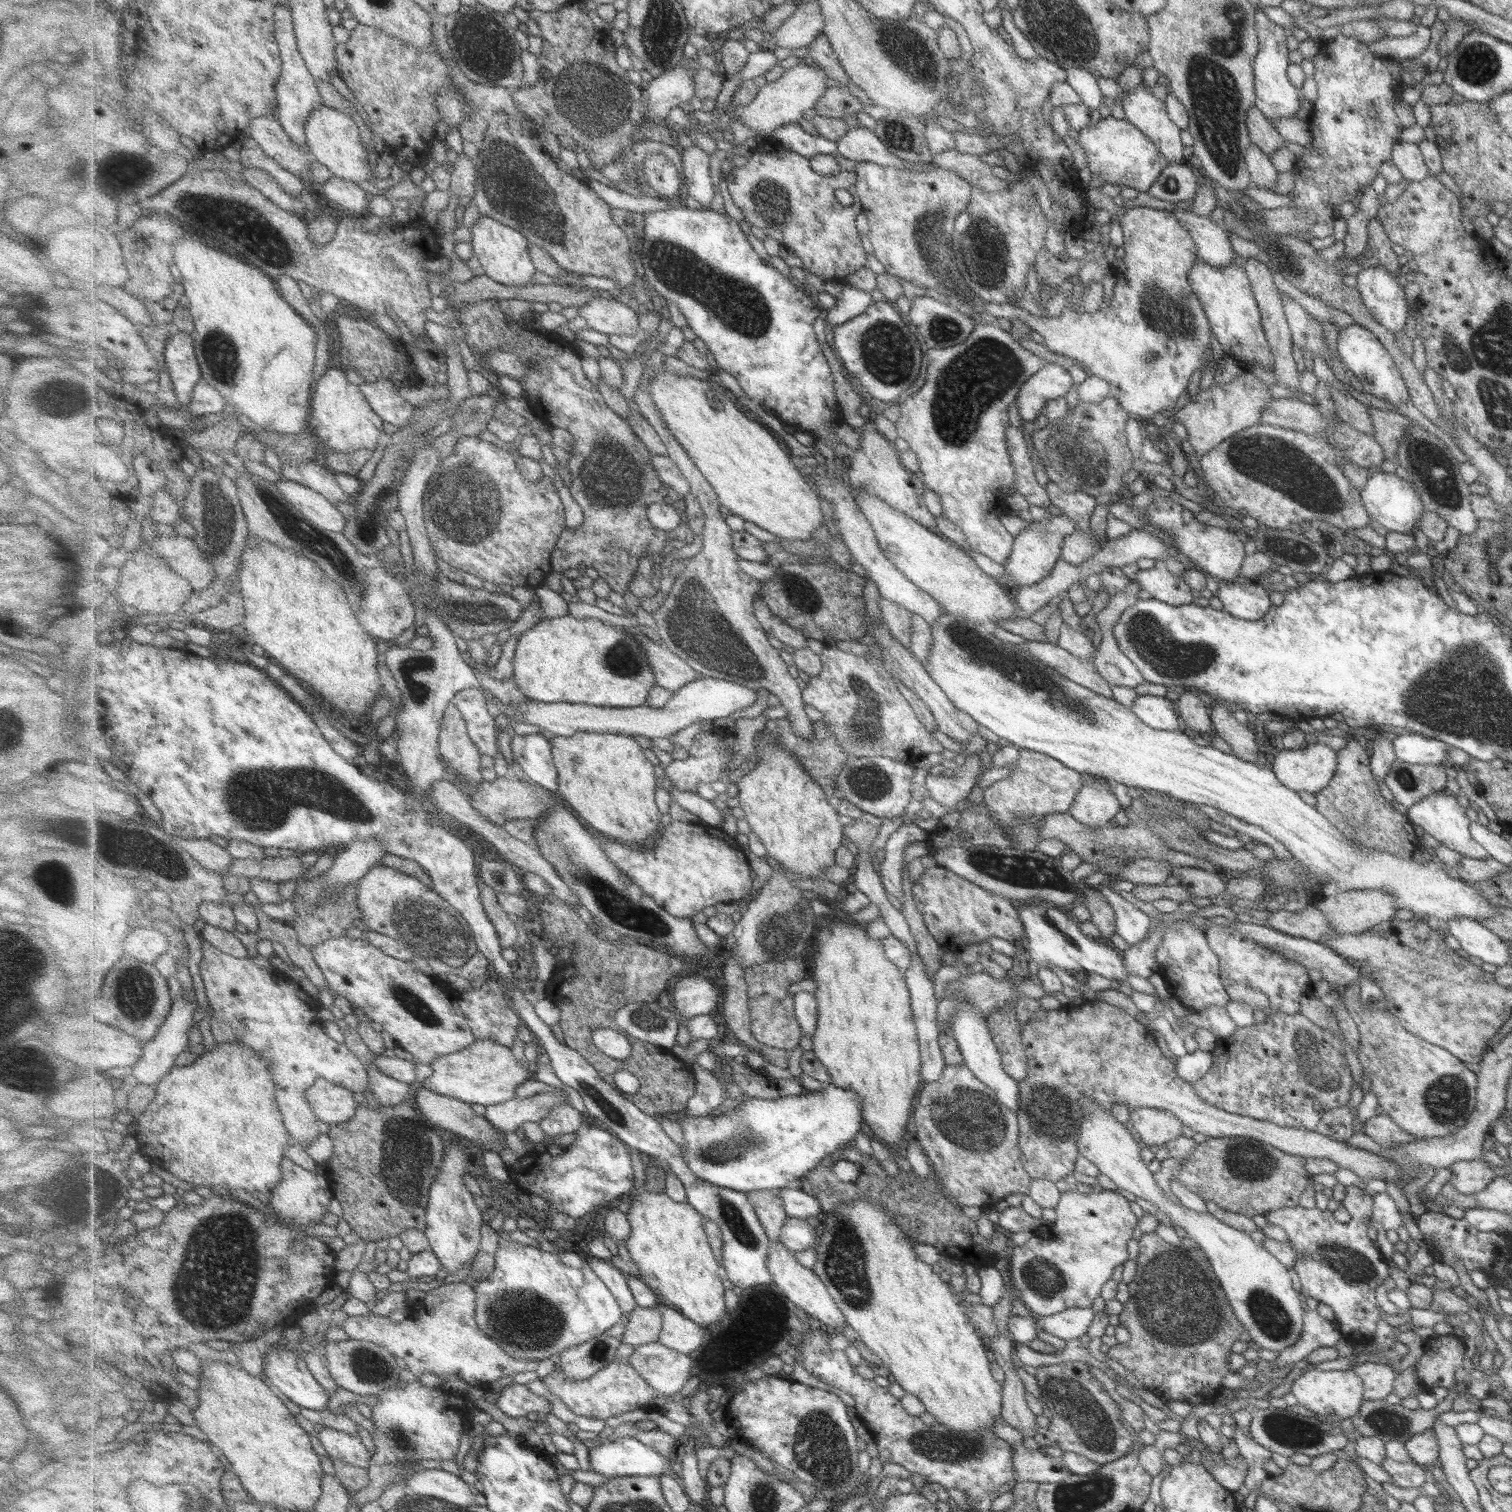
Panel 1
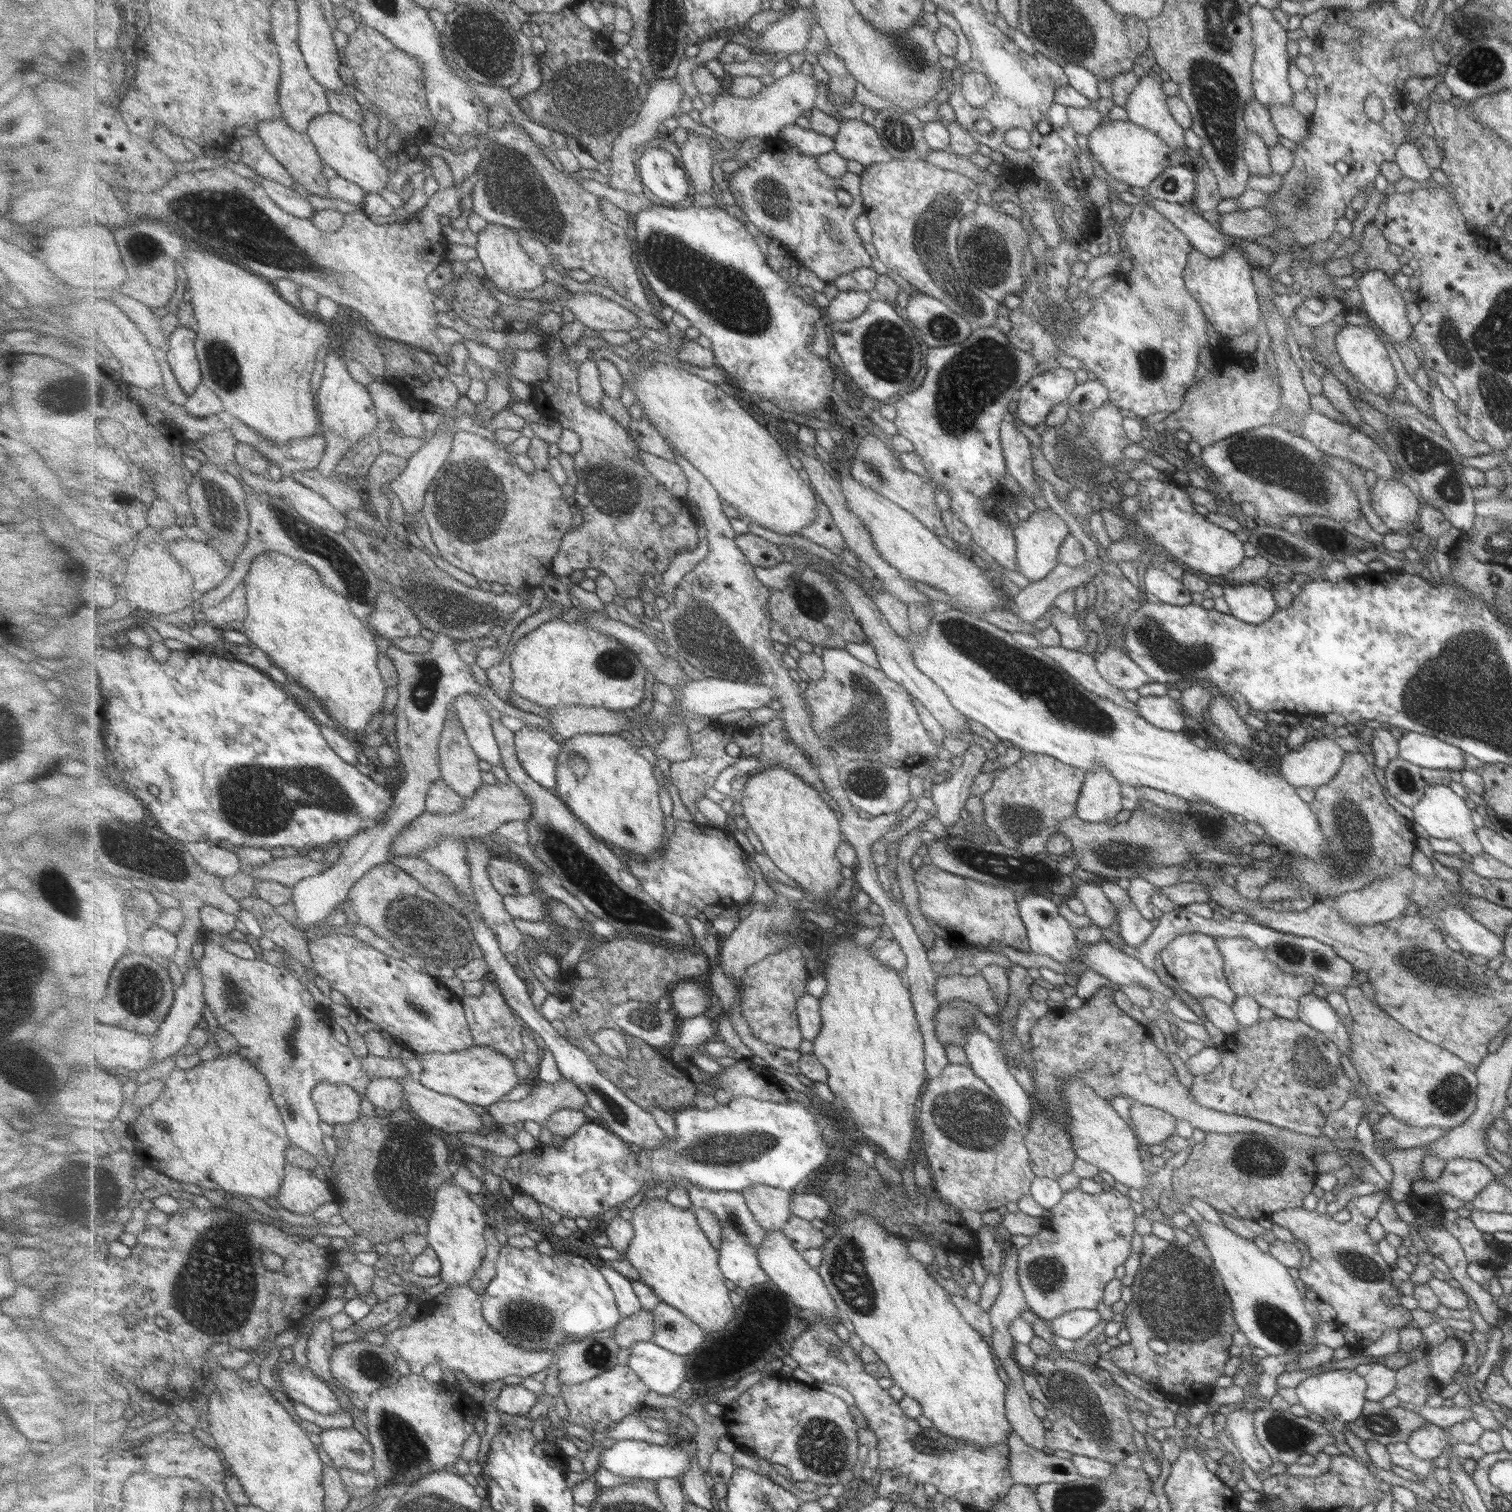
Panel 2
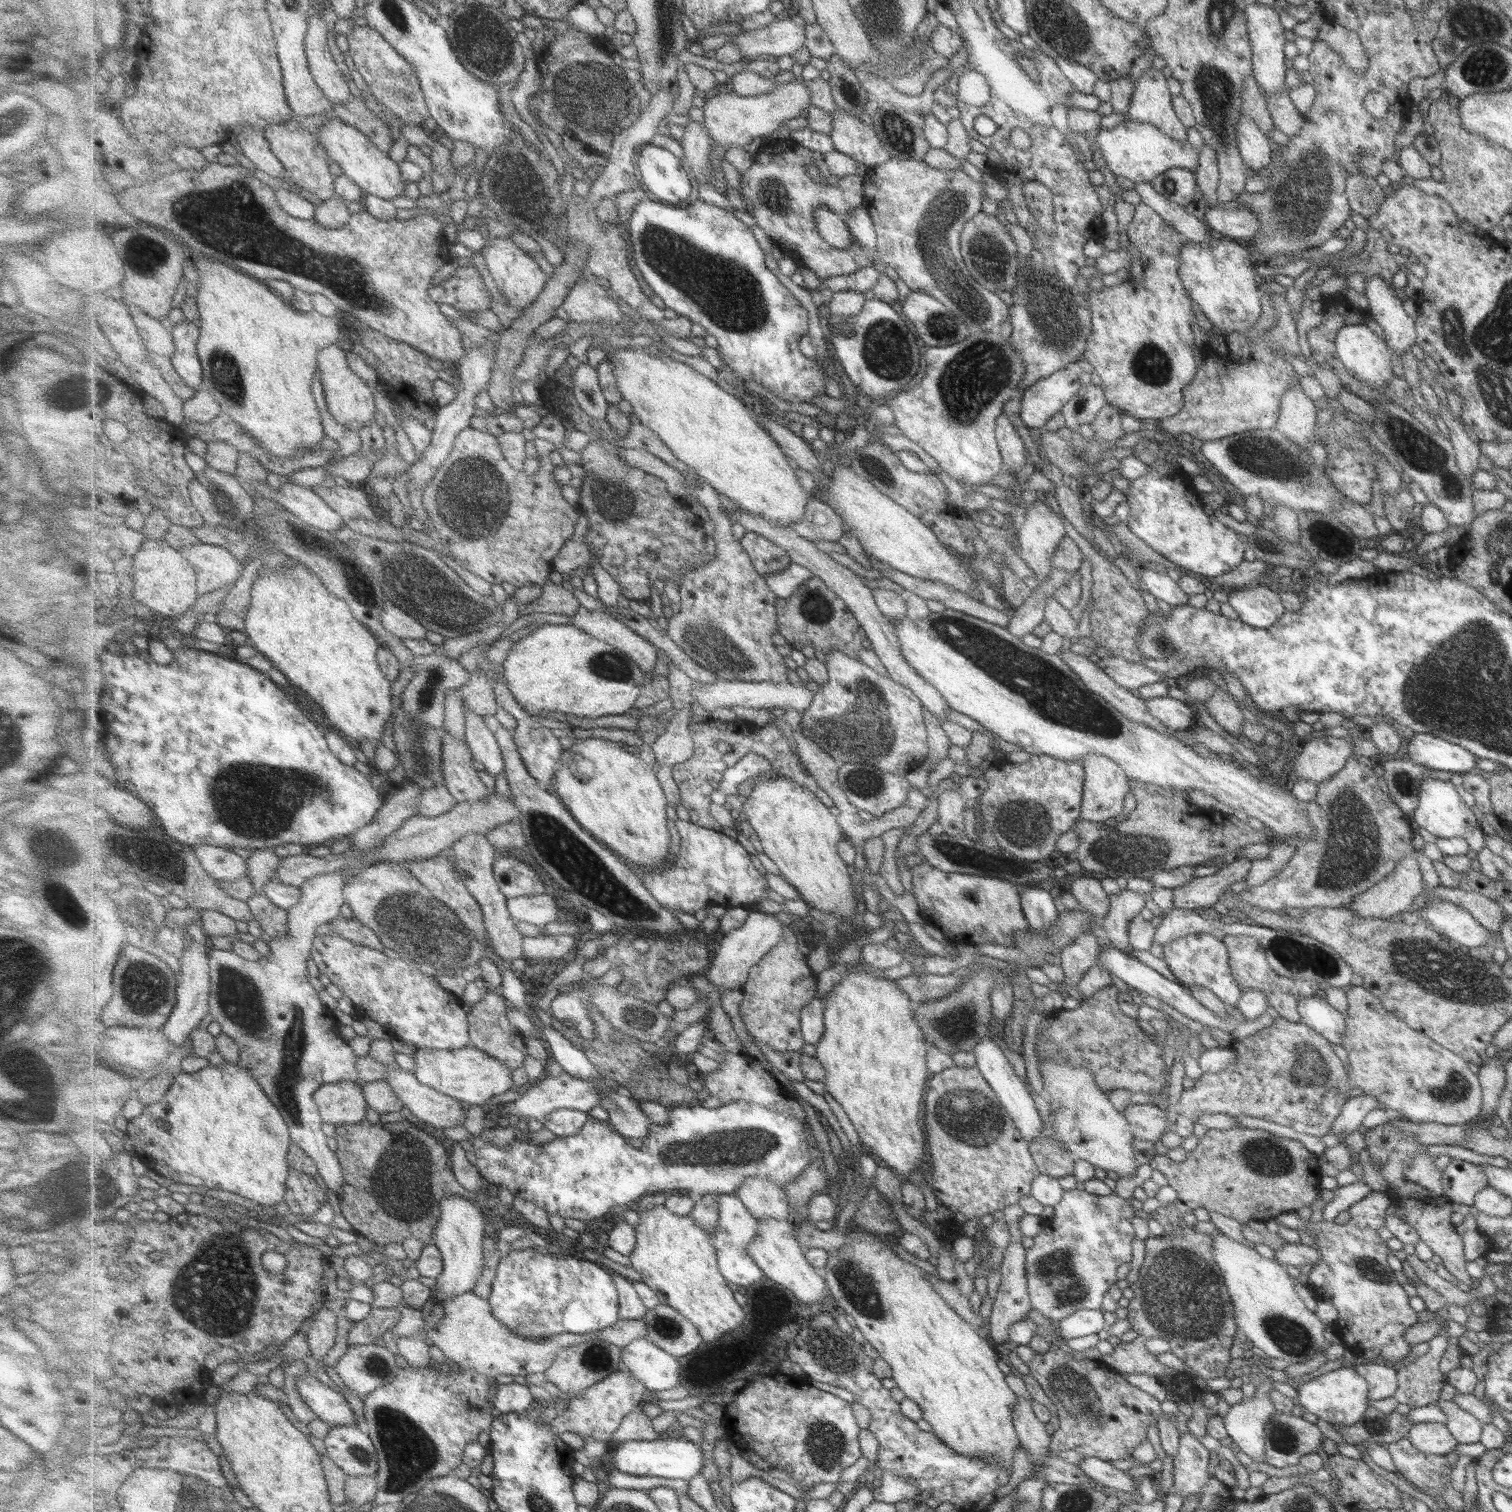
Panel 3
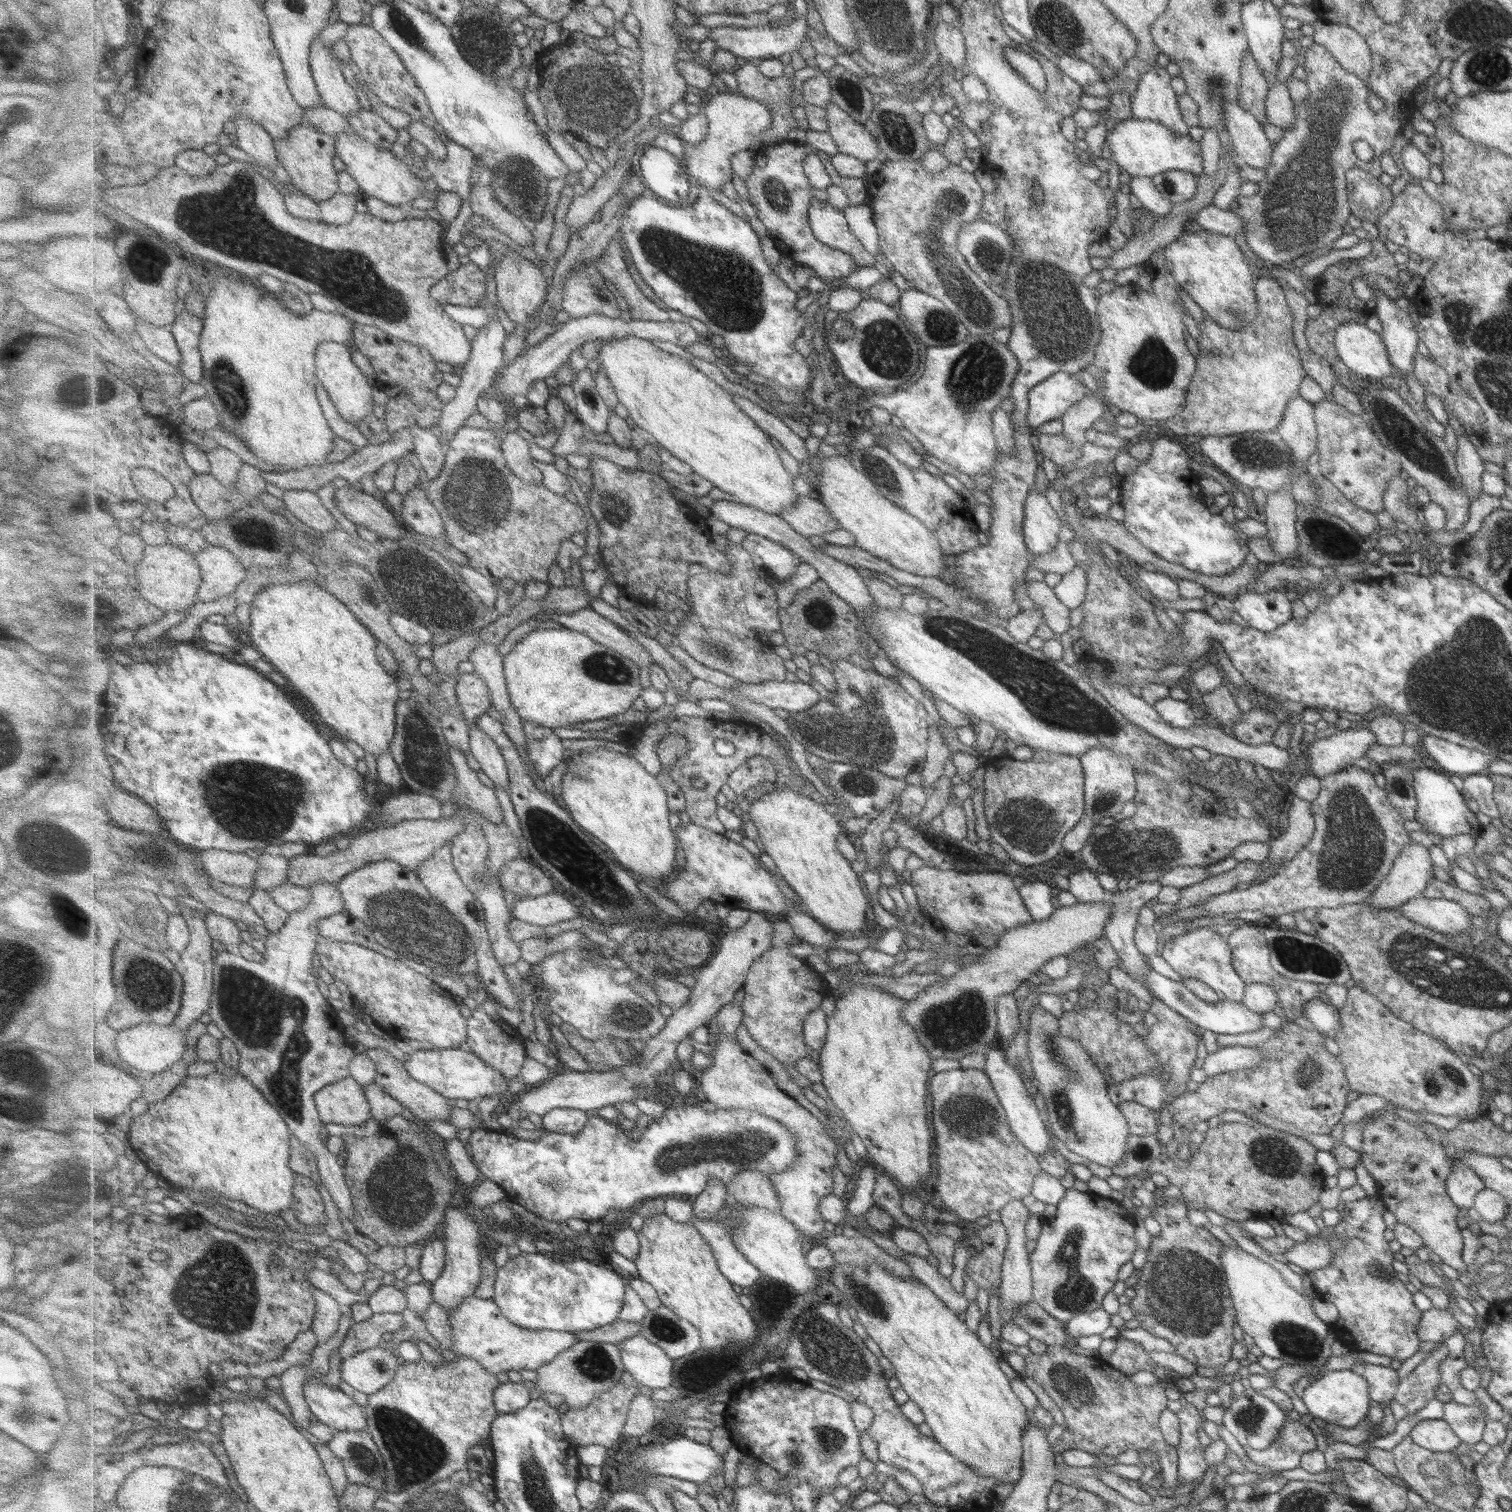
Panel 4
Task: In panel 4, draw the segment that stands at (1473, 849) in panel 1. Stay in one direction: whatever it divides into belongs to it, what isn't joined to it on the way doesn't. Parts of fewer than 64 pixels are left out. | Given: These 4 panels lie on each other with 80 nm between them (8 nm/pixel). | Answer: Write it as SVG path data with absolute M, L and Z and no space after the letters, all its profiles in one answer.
M1428 765L1423 768L1412 768L1411 778L1416 802L1413 818L1421 826L1425 826L1428 833L1431 835L1437 834L1437 836L1443 836L1443 838L1451 838L1457 834L1467 834L1473 840L1481 834L1482 828L1476 821L1474 814L1467 809L1459 791L1449 781L1449 775L1445 775Z

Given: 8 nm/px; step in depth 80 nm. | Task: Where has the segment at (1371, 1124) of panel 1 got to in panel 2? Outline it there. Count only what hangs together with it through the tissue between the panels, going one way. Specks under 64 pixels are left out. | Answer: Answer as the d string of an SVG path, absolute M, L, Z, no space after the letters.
M1383 1114L1377 1123L1371 1125L1370 1128L1375 1141L1379 1141L1382 1145L1391 1145L1399 1151L1426 1146L1430 1142L1435 1142L1447 1131L1437 1127L1410 1127L1395 1120L1389 1114Z

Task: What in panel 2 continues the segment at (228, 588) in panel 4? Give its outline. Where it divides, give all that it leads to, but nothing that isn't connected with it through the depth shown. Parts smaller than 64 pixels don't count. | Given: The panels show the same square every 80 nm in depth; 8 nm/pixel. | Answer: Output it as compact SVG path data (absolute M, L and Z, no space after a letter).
M184 538L169 542L169 552L193 575L195 591L204 594L217 588L234 569L211 545Z

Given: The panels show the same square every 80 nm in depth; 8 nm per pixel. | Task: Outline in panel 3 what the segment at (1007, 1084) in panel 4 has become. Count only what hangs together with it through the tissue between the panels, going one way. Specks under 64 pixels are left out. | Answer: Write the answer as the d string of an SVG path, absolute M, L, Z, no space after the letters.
M990 1037L984 1038L973 1050L977 1057L976 1067L979 1072L988 1080L989 1088L995 1093L1000 1107L1004 1109L1008 1116L1015 1123L1015 1127L1019 1129L1020 1136L1029 1143L1032 1140L1038 1140L1041 1135L1041 1120L1037 1116L1037 1110L1033 1106L1031 1096L1027 1094L1023 1082L1013 1074L1009 1062L1005 1060L1005 1056L1001 1054L1001 1050L997 1048L997 1044Z

